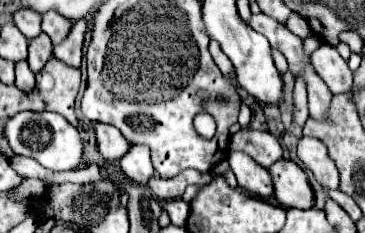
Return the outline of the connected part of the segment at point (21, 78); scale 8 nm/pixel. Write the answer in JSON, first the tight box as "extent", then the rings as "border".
{"extent":[16,62,34,92],"border":[[[16,62],[16,86],[22,92],[34,90],[34,72],[30,70],[28,62]]]}

